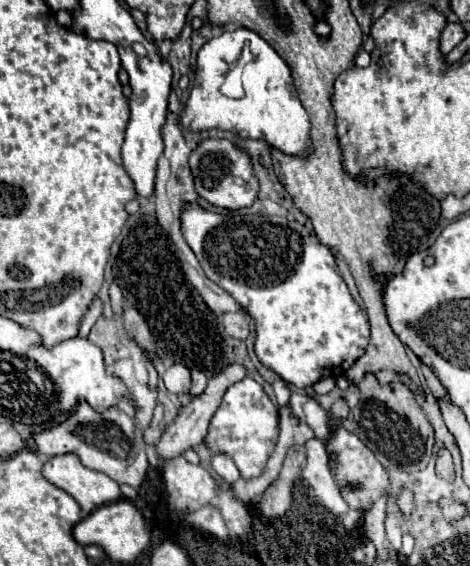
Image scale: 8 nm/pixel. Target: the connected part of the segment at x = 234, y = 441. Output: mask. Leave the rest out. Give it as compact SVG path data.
M243 378L227 388L217 412L209 422L209 432L205 438L207 448L213 454L227 454L233 458L241 472L241 478L259 478L275 450L279 438L279 410L273 406L263 386L253 378Z

